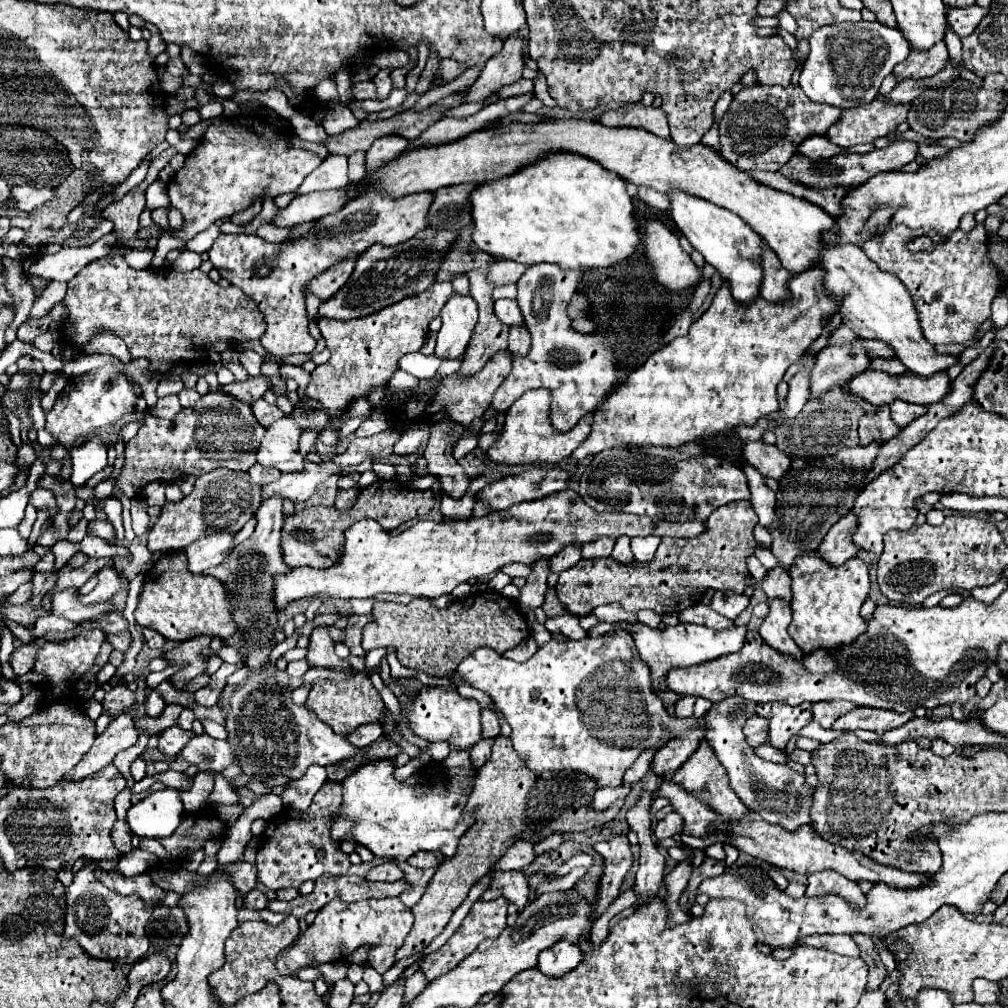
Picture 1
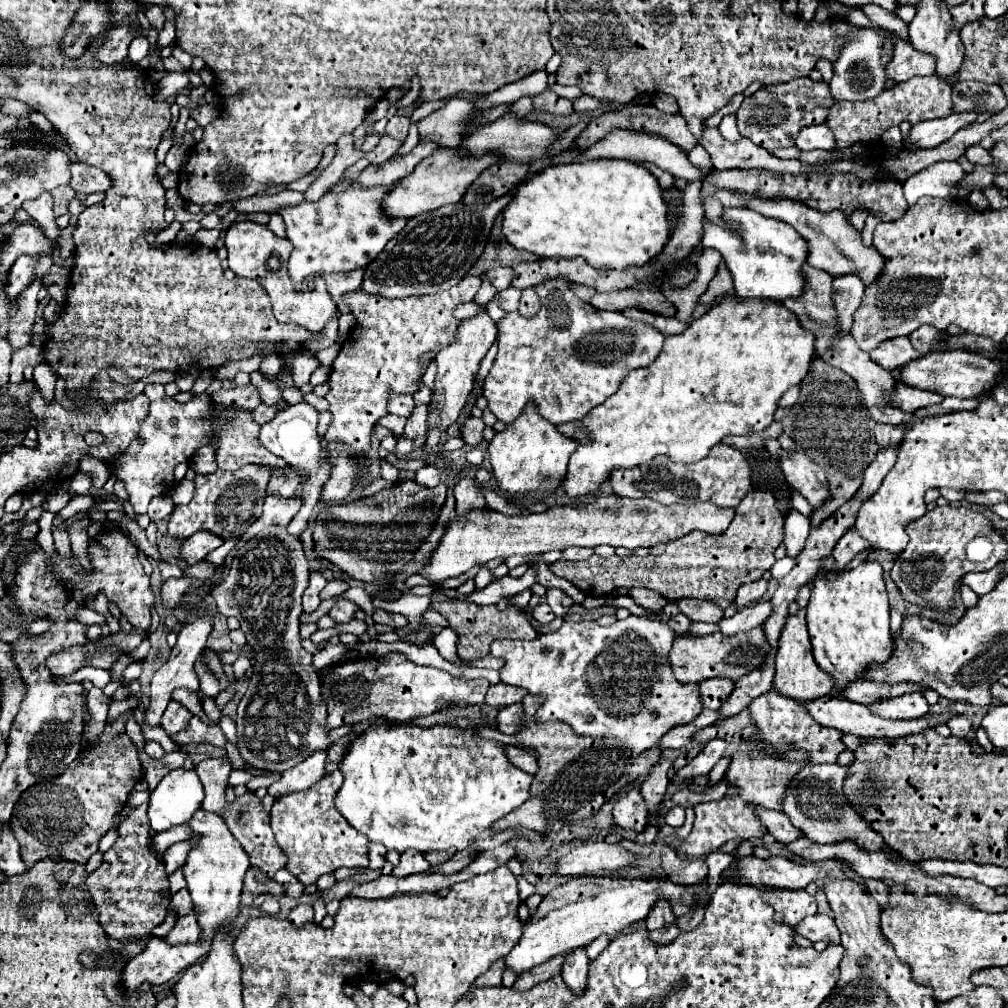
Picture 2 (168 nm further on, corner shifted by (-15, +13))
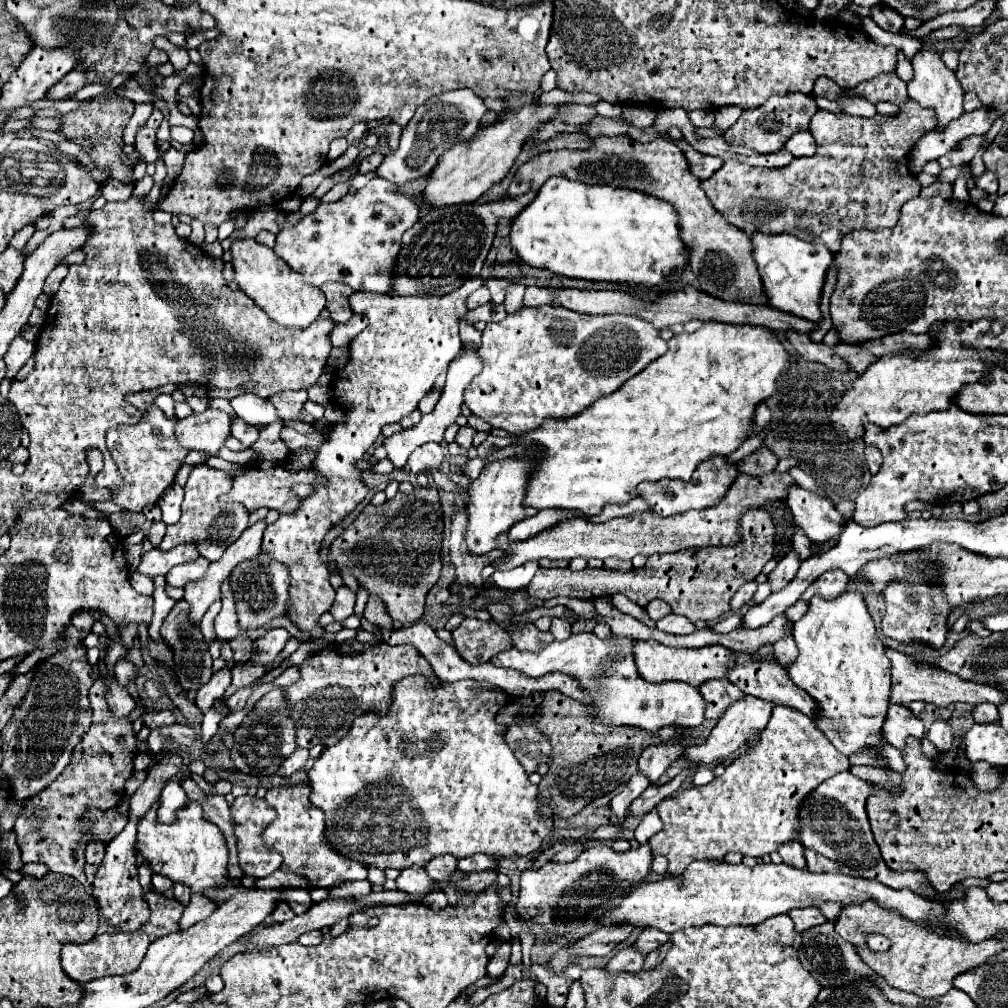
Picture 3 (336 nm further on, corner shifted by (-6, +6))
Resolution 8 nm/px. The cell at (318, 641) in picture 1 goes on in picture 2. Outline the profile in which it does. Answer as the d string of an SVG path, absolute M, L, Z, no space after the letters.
M342 599L342 601L338 601L332 609L330 609L330 617L336 621L336 625L344 625L344 623L348 623L348 621L352 621L354 619L354 613L358 611L358 607L352 603L352 601L348 601L348 599Z

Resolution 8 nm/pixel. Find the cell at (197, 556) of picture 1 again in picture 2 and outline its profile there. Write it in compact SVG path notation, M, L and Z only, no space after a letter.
M200 531L200 533L194 533L192 537L188 537L180 549L180 557L186 561L186 563L198 563L202 559L206 559L206 555L220 547L222 545L222 539L214 533L208 533L208 531Z

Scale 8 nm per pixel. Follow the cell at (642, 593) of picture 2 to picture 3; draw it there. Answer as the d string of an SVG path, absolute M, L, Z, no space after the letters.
M651 600L649 604L647 604L647 614L651 616L651 620L661 620L661 618L665 618L669 612L671 612L671 606L667 604L667 602L663 602L663 600Z

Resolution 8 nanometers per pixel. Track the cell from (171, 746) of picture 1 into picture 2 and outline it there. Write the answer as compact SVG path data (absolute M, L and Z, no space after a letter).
M170 701L164 711L164 717L162 717L162 727L168 735L176 735L180 729L188 727L190 719L192 719L192 713L184 705Z

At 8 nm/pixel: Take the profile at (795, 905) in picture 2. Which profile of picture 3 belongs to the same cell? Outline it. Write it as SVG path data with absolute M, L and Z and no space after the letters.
M795 908L795 910L789 912L789 916L795 922L795 928L799 932L803 932L803 930L807 930L811 926L827 922L827 918L821 914L819 908Z

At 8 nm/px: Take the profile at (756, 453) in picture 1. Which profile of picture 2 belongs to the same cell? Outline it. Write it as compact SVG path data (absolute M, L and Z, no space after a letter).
M788 451L788 455L780 459L780 467L790 487L800 491L812 507L820 505L824 499L830 497L824 469L804 453Z

